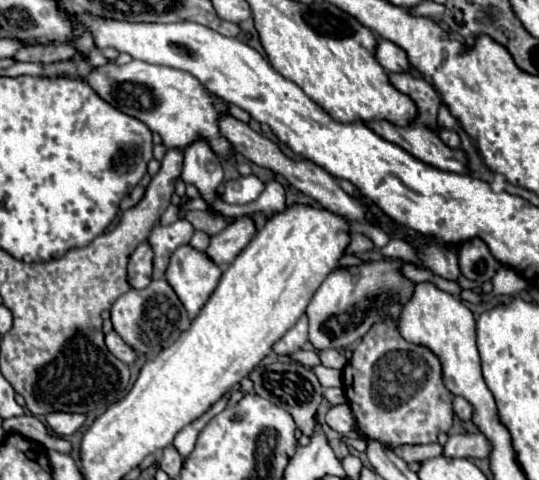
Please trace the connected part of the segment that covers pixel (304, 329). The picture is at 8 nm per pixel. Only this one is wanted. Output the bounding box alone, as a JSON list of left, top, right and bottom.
[274,315,308,357]

